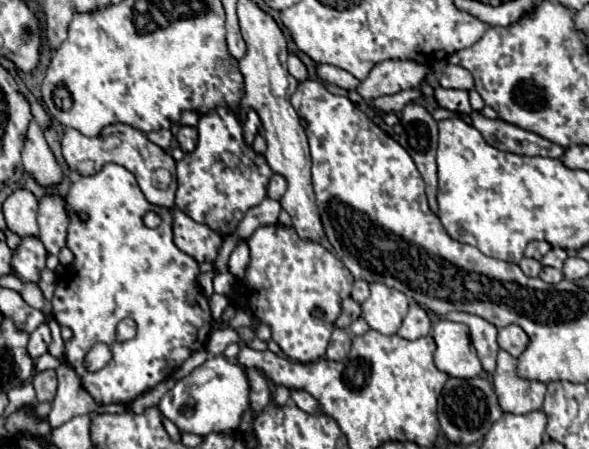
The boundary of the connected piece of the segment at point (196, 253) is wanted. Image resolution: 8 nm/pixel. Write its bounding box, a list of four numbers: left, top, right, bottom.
[174,209,222,263]

